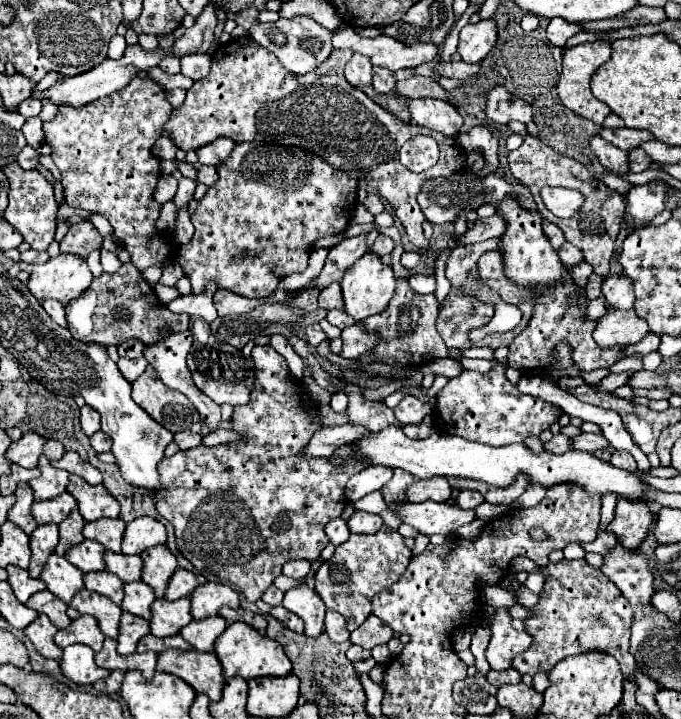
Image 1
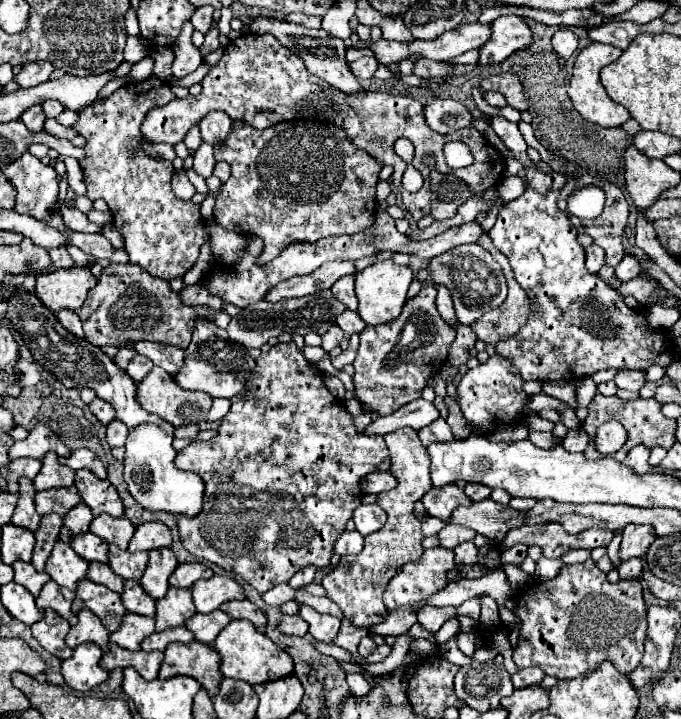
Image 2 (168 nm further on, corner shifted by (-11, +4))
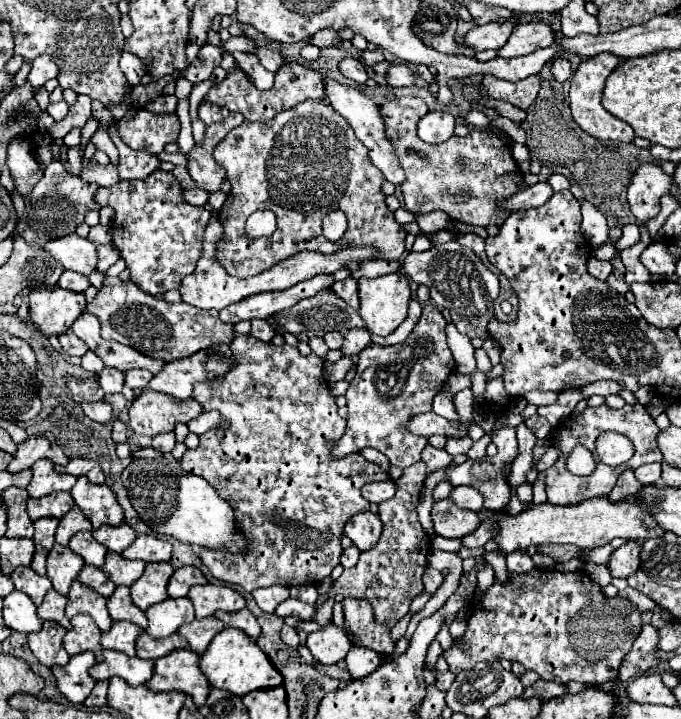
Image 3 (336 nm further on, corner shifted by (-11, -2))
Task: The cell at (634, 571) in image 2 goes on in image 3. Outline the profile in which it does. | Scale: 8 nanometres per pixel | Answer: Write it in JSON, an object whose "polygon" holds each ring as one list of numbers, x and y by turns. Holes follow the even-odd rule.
{"polygon":[[626,588,624,592,620,592,620,596,628,598,640,612,648,612,648,610,652,610,656,606,646,594,640,594,638,590,632,590,632,588]]}

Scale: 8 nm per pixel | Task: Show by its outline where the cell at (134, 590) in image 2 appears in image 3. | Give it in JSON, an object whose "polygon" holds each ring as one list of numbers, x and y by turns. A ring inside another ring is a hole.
{"polygon":[[118,586,116,594,112,594,108,598,108,612,114,620,128,620,128,622,132,622,136,626,142,626,142,628,148,626,148,618,144,614,144,610,140,610,132,602,128,586]]}

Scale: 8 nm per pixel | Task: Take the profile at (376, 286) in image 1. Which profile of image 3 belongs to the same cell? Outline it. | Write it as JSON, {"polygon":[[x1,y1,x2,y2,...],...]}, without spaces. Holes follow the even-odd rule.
{"polygon":[[386,274,380,278,360,278,360,316,372,334,388,336,406,318,412,296,410,282,404,274]]}

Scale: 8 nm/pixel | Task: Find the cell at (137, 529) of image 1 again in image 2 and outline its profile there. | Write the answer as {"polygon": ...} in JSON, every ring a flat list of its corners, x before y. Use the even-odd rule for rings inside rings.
{"polygon":[[148,522,136,528,128,552,138,552,138,550,154,550,154,548,170,548,172,536,170,528,160,524,160,522]]}

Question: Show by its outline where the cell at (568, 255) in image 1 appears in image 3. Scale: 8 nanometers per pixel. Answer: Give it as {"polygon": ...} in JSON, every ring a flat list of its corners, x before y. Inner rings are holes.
{"polygon":[[590,258,588,260,588,272,598,278,598,280,606,280,608,274,612,272,612,264,606,260,598,260,598,258]]}

